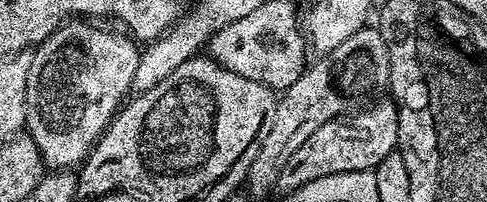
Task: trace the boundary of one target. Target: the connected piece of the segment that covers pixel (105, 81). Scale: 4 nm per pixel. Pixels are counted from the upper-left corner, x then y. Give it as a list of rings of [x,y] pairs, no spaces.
[[[72,18],[60,25],[54,30],[54,34],[50,34],[50,38],[46,38],[40,44],[37,44],[32,52],[32,61],[30,62],[30,74],[26,78],[26,125],[27,135],[38,146],[40,151],[40,159],[44,161],[45,169],[48,170],[72,170],[77,167],[87,157],[93,145],[96,144],[100,136],[112,123],[113,116],[120,111],[122,105],[129,99],[130,93],[133,91],[132,83],[134,82],[134,70],[138,70],[138,62],[140,61],[141,49],[137,43],[130,39],[123,31],[107,32],[104,28],[95,28],[95,23],[89,22],[84,18]]]

